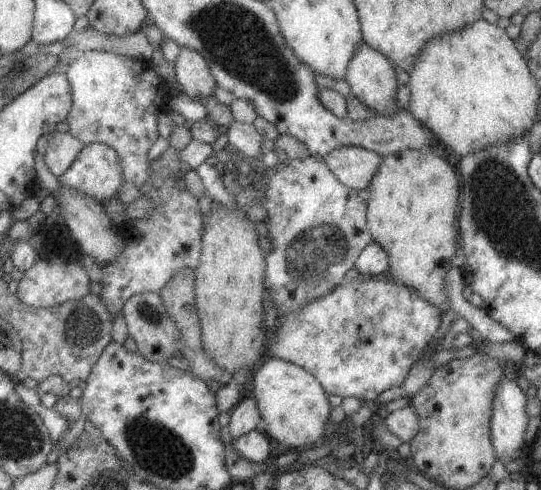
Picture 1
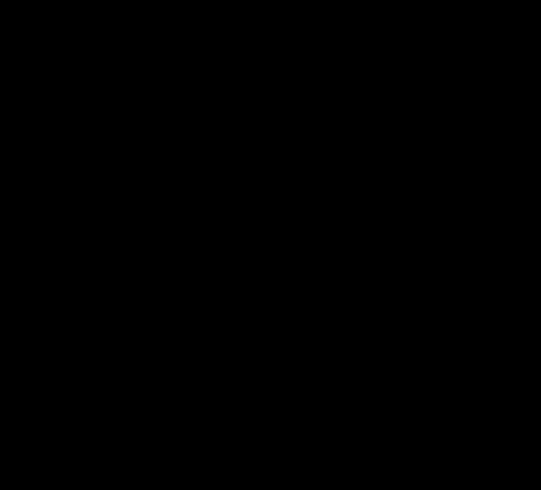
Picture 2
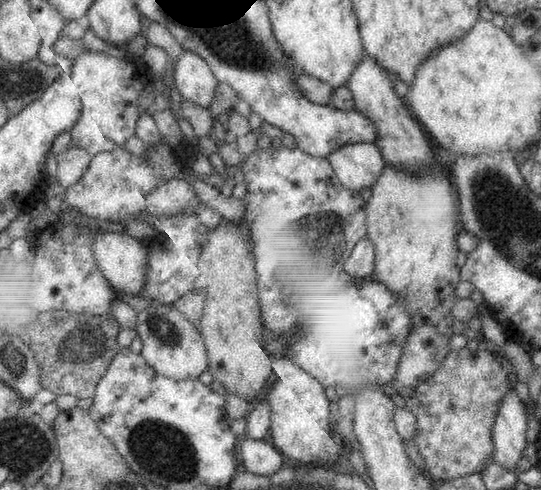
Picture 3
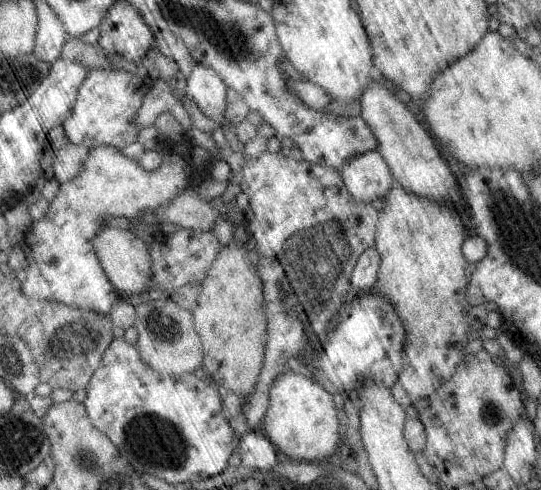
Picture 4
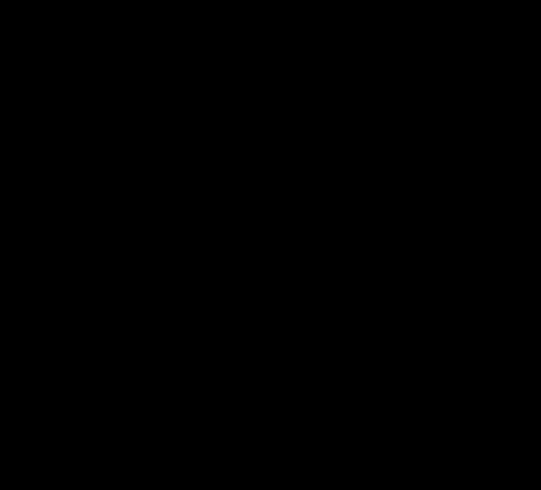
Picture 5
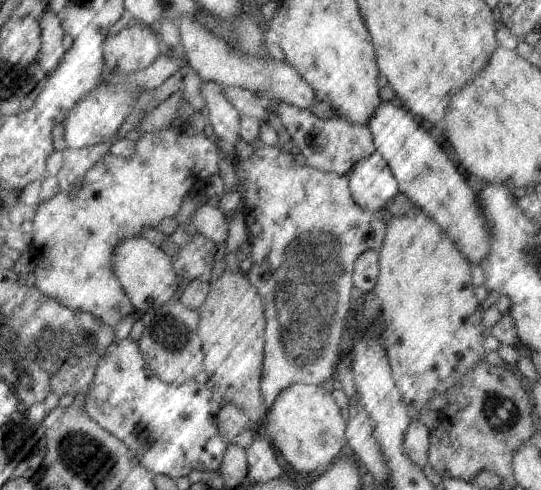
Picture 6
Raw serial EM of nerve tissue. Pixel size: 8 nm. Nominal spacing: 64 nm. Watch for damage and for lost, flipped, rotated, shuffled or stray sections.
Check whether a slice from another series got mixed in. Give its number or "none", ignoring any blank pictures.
none

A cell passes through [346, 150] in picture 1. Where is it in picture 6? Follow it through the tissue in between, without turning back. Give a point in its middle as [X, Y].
[372, 184]

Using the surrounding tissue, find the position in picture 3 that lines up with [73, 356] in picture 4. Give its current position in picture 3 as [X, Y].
[79, 364]

